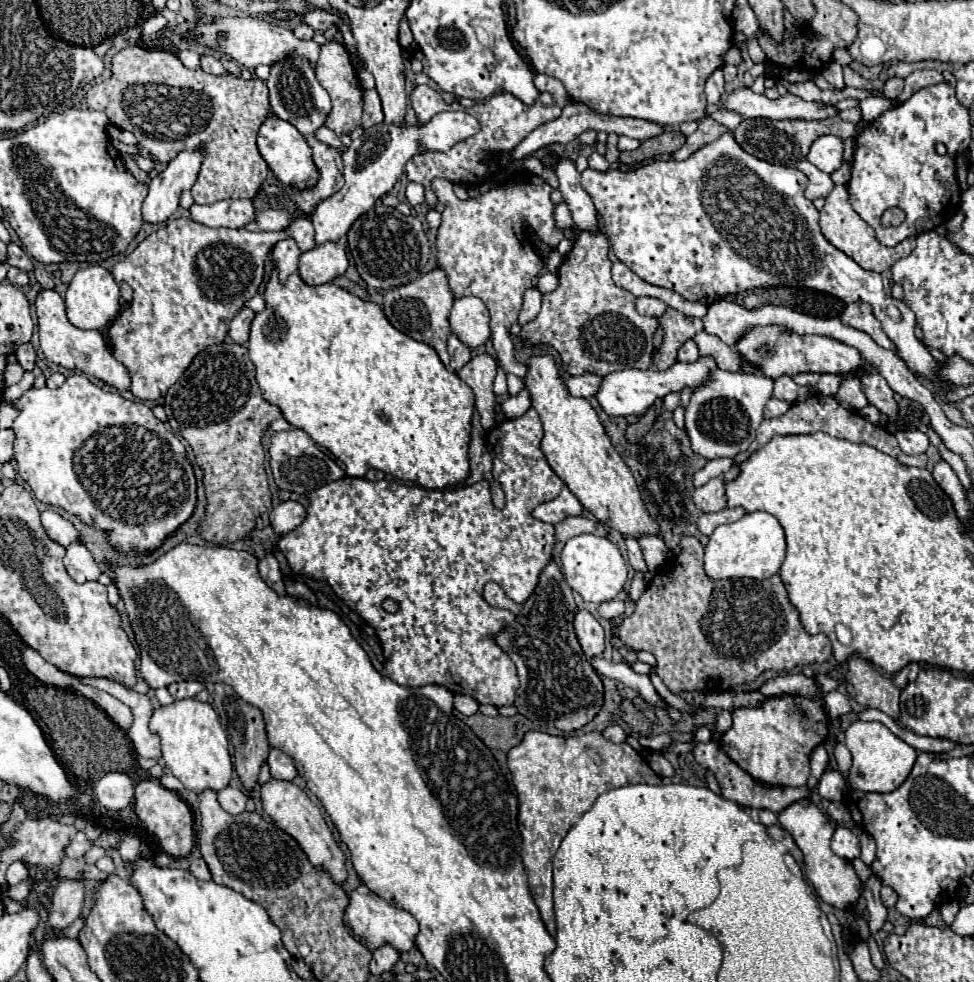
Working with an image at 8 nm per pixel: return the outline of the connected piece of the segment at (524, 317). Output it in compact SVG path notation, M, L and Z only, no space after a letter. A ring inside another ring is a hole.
M533 286L533 288L526 290L523 301L522 308L519 312L519 324L521 326L525 326L527 322L531 322L531 320L537 318L539 310L541 310L541 292Z

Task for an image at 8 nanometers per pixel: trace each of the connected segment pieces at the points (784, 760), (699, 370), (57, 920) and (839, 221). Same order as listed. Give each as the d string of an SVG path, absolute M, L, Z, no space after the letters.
M775 696L759 708L737 708L733 726L721 738L721 748L755 780L773 786L805 786L809 778L809 756L827 736L827 714L823 700L803 696Z
M699 356L697 362L679 362L675 360L667 370L621 370L621 372L613 372L607 374L603 378L603 384L597 392L597 400L603 406L603 410L611 416L643 416L647 412L647 408L657 400L657 398L665 398L671 392L681 392L683 388L691 388L697 390L701 384L705 384L711 376L711 372L717 370L717 364L713 360L713 356Z
M81 878L77 880L59 880L53 896L51 896L51 910L47 920L47 930L51 928L65 928L75 918L81 916L81 908L85 902L85 886Z
M835 186L835 190L825 198L825 208L821 210L821 232L823 236L841 252L845 252L849 258L853 258L861 268L865 270L873 270L873 272L885 272L893 266L893 262L897 262L903 256L909 256L909 252L913 250L915 238L905 238L903 242L899 242L895 248L883 246L879 244L879 240L875 238L873 228L861 220L861 216L851 208L849 204L849 194L845 186Z

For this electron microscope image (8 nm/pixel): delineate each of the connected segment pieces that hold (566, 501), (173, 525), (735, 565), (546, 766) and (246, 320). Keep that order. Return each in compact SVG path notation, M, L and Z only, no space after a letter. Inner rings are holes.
M565 486L563 492L549 500L549 502L543 502L541 506L535 508L533 516L541 522L549 522L549 524L559 524L561 520L569 518L569 516L581 516L585 512L585 508L581 506L581 502L577 500L577 496Z
M71 374L65 378L63 386L55 390L47 386L39 390L31 388L23 398L15 400L15 404L21 410L13 422L17 436L13 458L19 476L41 502L59 506L77 514L85 524L105 530L119 552L147 552L159 548L163 540L193 514L197 484L187 450L143 402L127 400L119 392L107 392L95 386L85 374Z
M747 512L741 520L721 524L709 536L705 546L705 572L711 578L755 578L767 580L777 574L785 560L785 532L779 520L769 512Z
M529 730L523 740L509 750L507 766L517 790L519 814L517 826L521 834L521 858L529 878L529 890L539 906L545 928L555 936L553 916L553 878L551 860L573 824L593 806L597 796L611 788L625 784L659 784L661 778L649 768L641 754L627 742L613 744L601 732L587 732L581 736L551 736L545 732Z
M241 308L239 314L231 320L229 336L231 336L237 344L247 344L247 338L249 338L249 326L251 326L253 316L255 316L253 310L249 310L249 308Z

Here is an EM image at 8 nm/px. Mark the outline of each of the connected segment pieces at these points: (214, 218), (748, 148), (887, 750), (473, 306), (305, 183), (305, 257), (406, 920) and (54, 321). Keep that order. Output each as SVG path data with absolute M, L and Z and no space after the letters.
M219 200L213 204L193 204L189 214L195 222L205 226L225 226L225 228L243 228L255 216L251 200Z
M833 116L829 120L769 120L769 118L745 118L737 128L735 128L735 140L745 148L745 152L755 154L757 158L763 158L767 162L775 164L787 164L795 166L797 162L805 160L811 144L823 136L823 134L833 134L841 140L851 138L855 134L855 124L845 122L839 116Z
M857 720L845 730L845 746L853 756L853 766L849 772L849 786L861 792L893 792L897 790L905 778L909 776L917 750L897 738L885 724L881 722L863 722Z
M475 296L457 298L449 316L453 334L471 350L483 346L489 340L487 308Z
M269 116L259 130L257 146L259 146L259 152L265 158L267 166L271 168L271 172L277 176L277 180L283 186L293 186L293 188L305 190L305 188L313 188L317 184L319 170L313 164L309 146L305 144L305 138L297 132L297 128L293 128L291 124L285 124L285 120L277 120L277 116Z
M325 242L301 254L299 274L307 284L319 286L341 276L347 270L347 266L349 258L345 246L341 246L339 242Z
M359 884L351 894L349 894L349 906L345 908L343 922L351 928L351 932L363 942L369 950L379 948L381 944L391 944L399 952L407 952L415 946L415 936L417 936L417 920L403 908L397 908L391 900L385 900L371 892L365 884Z
M39 290L37 298L35 298L35 310L37 310L39 342L41 342L41 350L43 350L47 360L51 360L51 362L55 362L63 368L95 376L95 378L115 386L117 390L129 390L129 372L107 350L101 332L99 330L79 330L79 328L75 328L67 320L63 298L55 290Z

